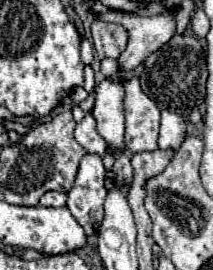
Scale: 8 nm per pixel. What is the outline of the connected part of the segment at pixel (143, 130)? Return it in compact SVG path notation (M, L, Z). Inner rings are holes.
M133 77L125 87L125 147L131 153L155 151L159 135L159 109L141 91L139 79Z

